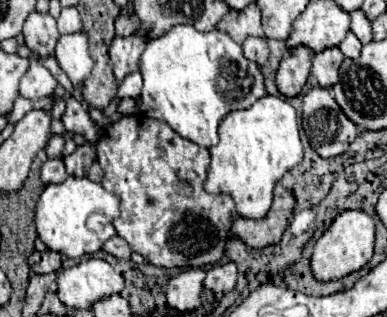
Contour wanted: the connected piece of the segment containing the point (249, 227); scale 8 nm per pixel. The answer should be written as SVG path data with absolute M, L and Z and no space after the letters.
M280 182L274 188L274 200L270 212L260 220L236 218L232 224L232 234L238 236L250 248L264 248L270 244L278 244L286 226L288 218L292 216L296 198L288 192Z

